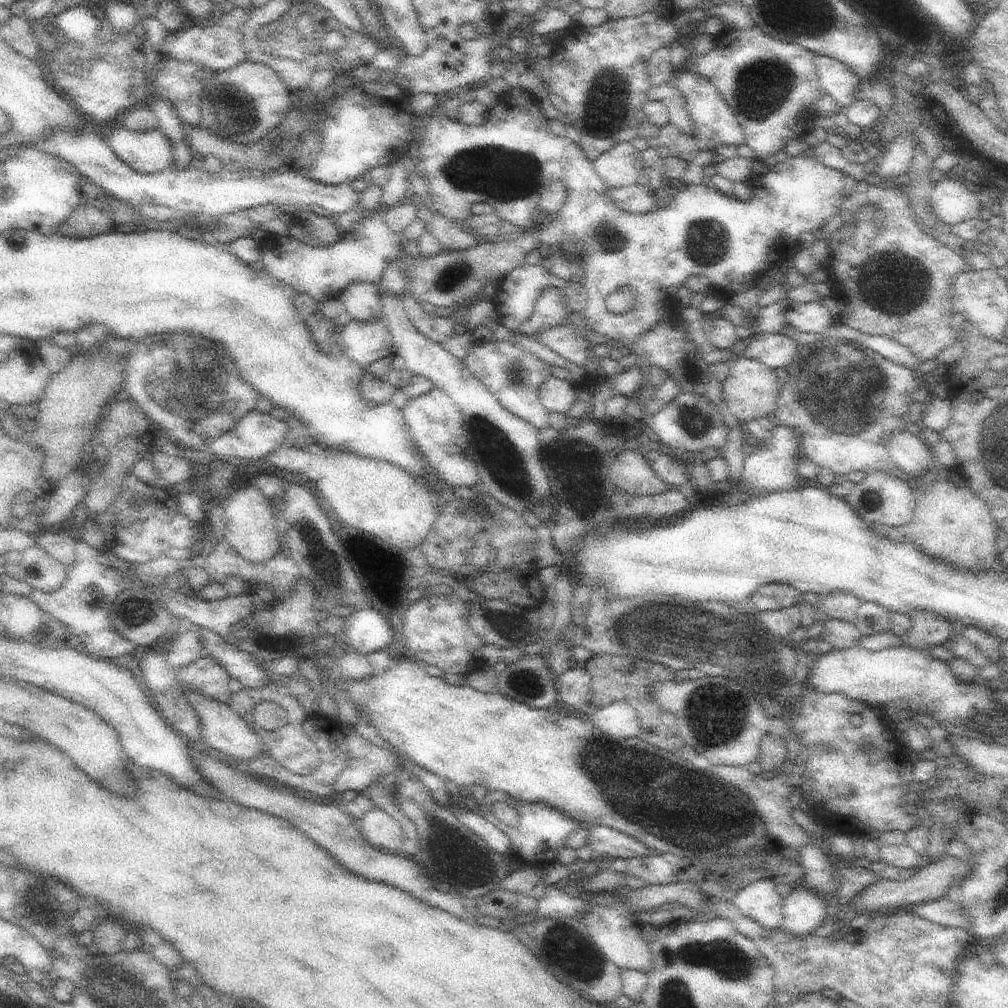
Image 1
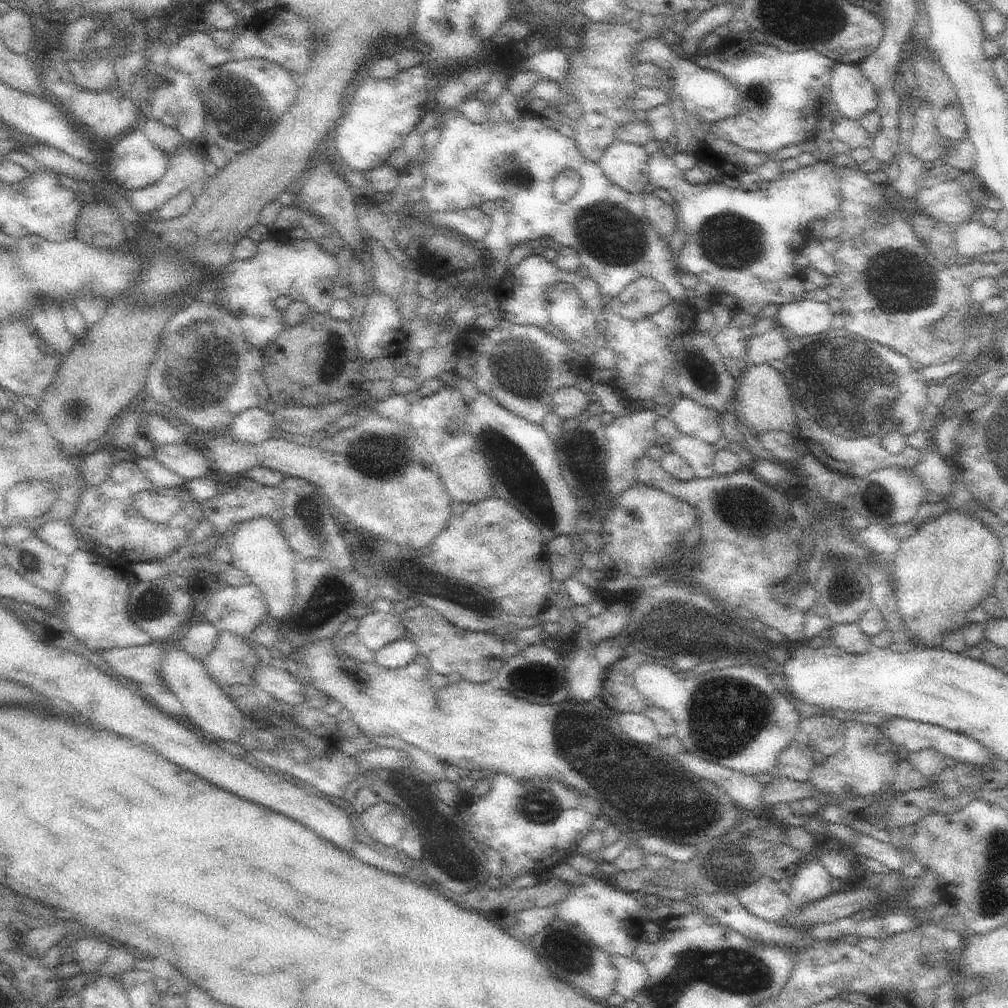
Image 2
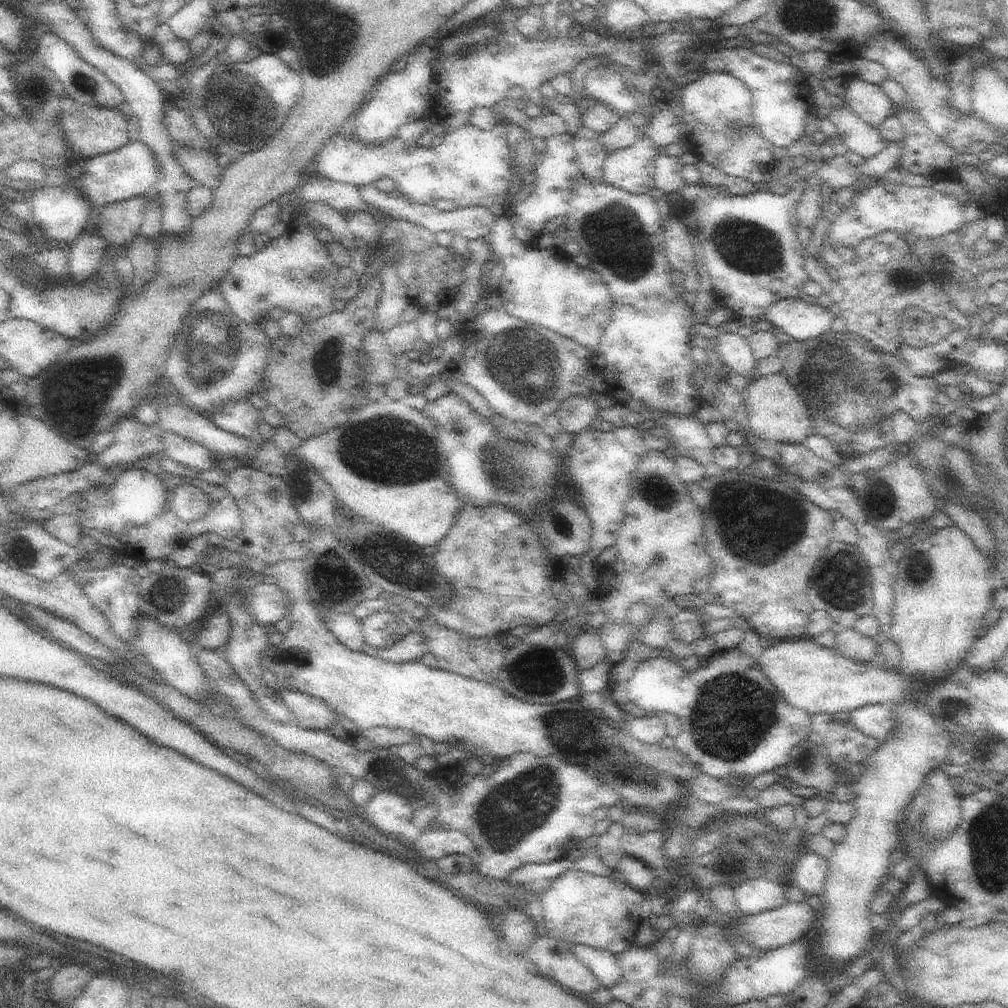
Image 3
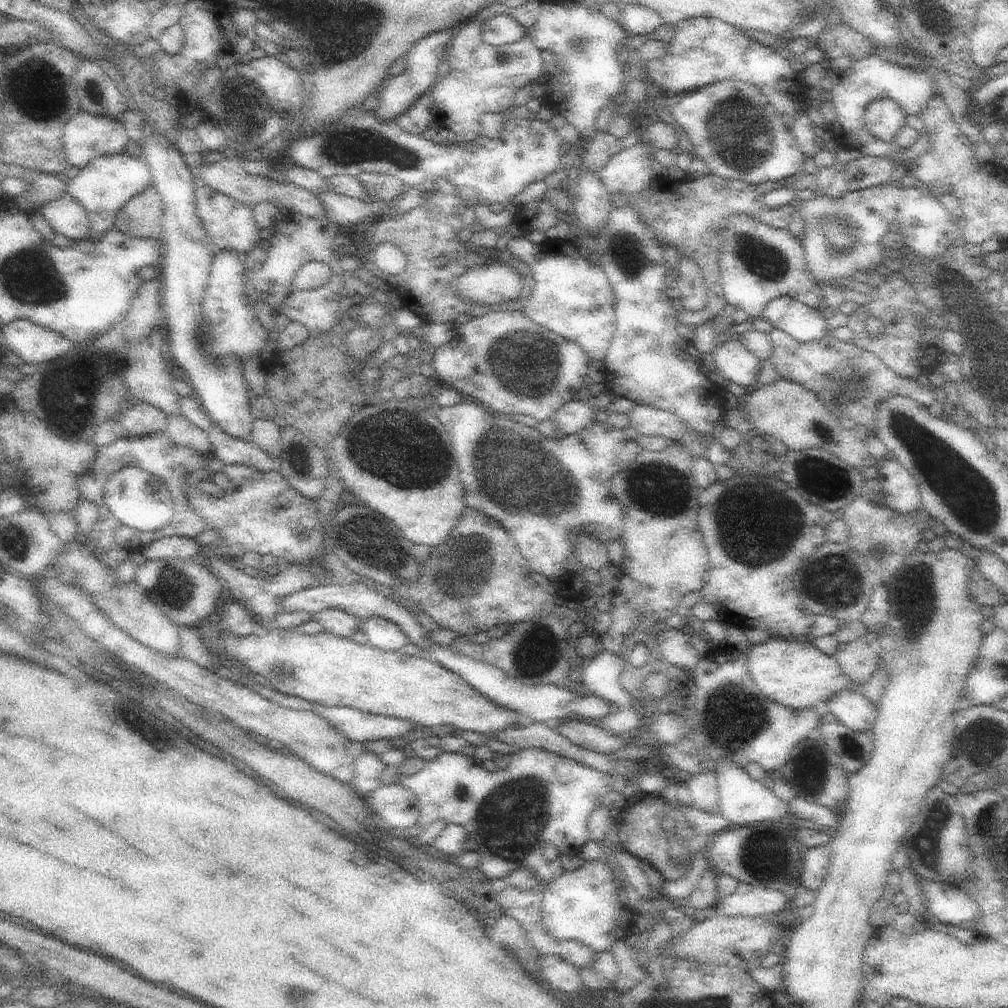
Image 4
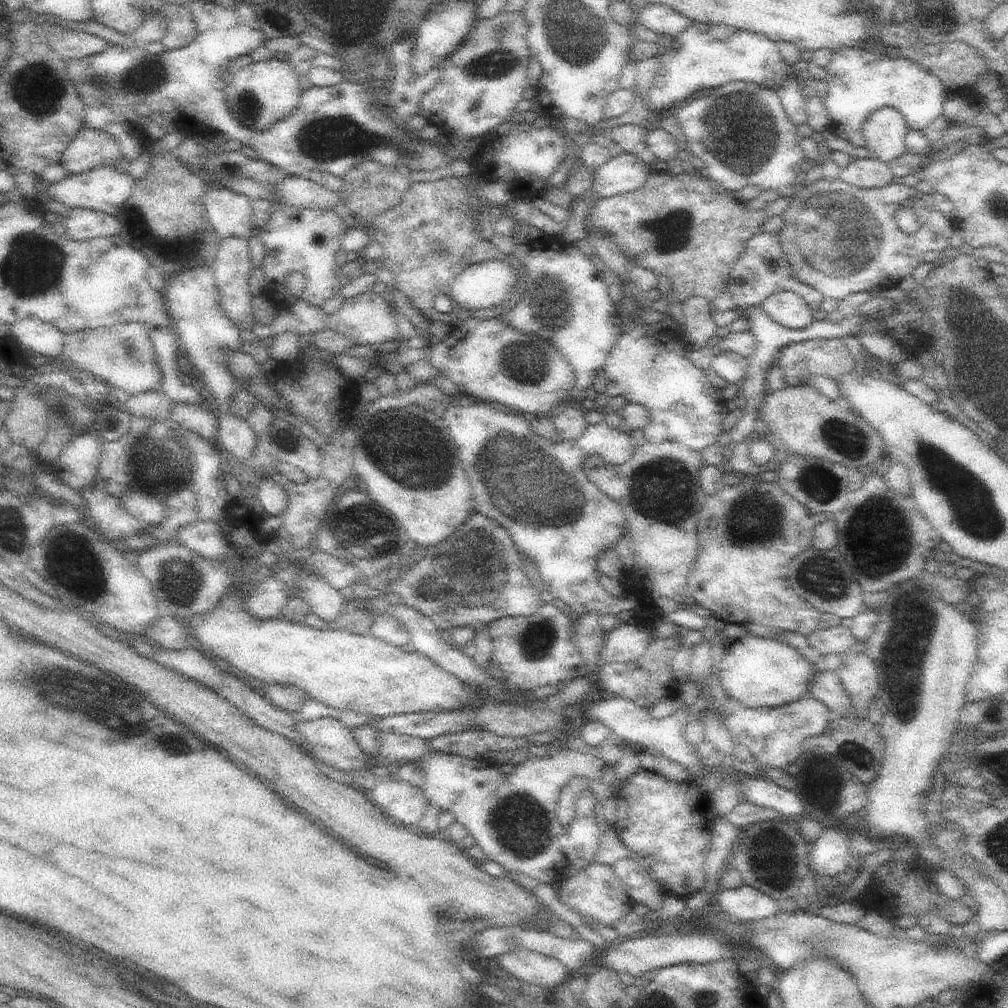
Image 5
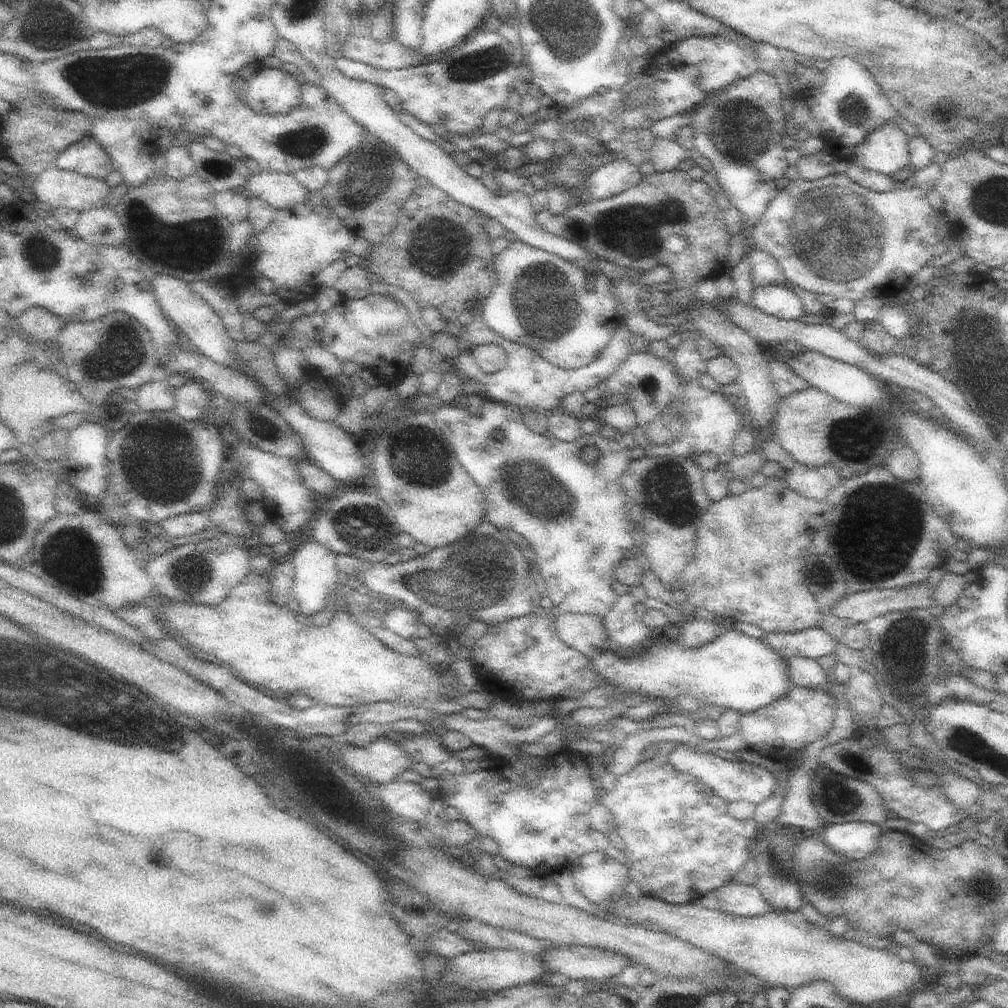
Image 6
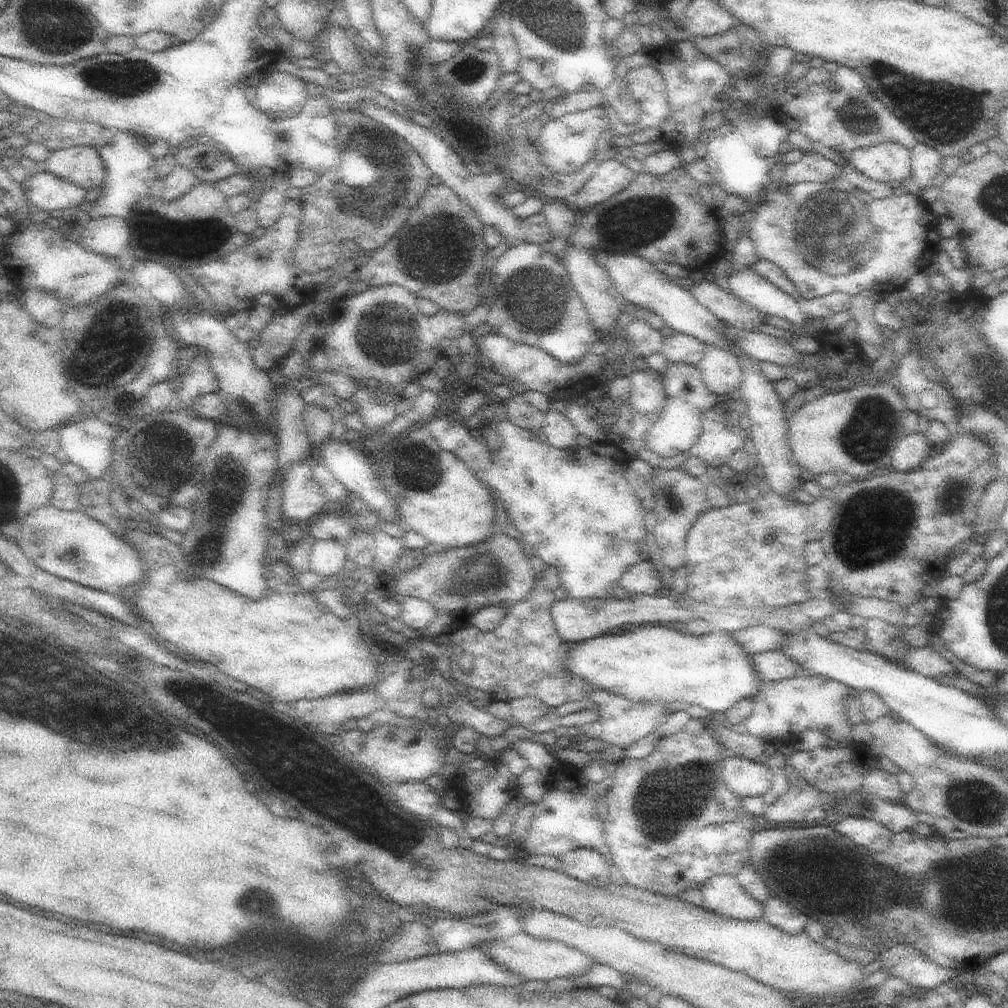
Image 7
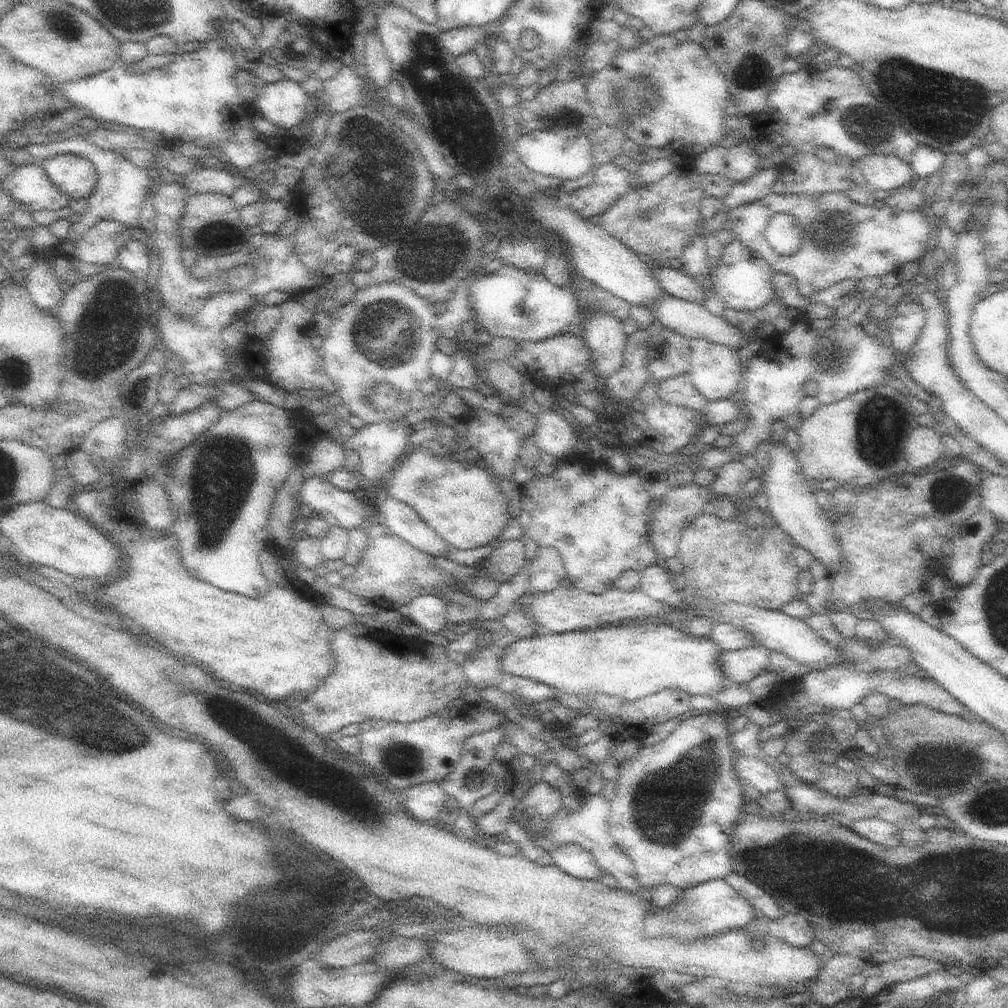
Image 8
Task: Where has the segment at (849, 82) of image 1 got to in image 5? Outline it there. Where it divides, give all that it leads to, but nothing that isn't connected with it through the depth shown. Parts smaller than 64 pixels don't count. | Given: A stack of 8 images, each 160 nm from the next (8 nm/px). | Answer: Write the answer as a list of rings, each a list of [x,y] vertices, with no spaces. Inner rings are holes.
[[[884,106],[874,114],[870,114],[863,127],[863,136],[866,142],[865,147],[871,152],[871,158],[888,165],[893,160],[899,160],[904,153],[907,153],[906,138],[909,130],[905,117],[892,106]]]

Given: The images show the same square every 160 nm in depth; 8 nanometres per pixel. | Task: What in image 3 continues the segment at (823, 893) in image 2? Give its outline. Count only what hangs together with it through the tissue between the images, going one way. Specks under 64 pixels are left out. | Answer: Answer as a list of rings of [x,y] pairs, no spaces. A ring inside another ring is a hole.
[[[811,851],[805,852],[805,855],[794,863],[789,884],[802,889],[808,899],[814,895],[821,896],[826,886],[828,870],[826,859]]]

